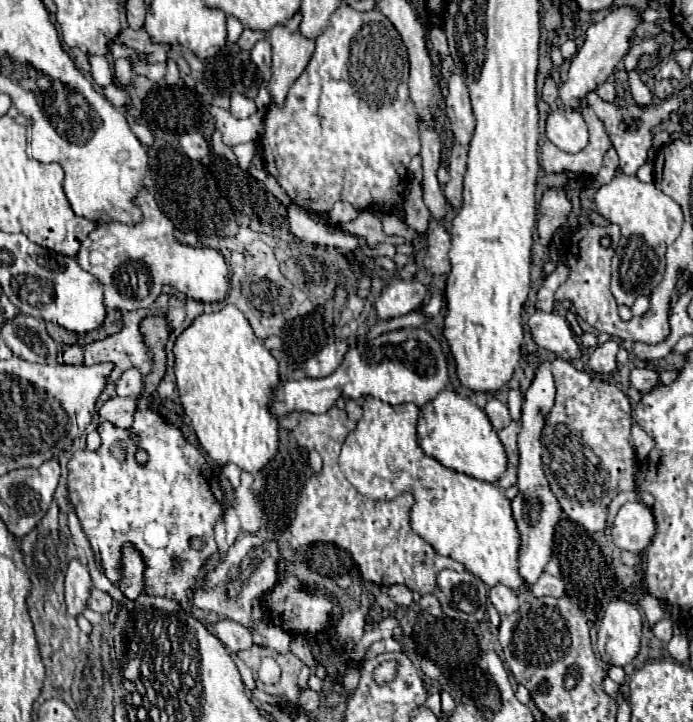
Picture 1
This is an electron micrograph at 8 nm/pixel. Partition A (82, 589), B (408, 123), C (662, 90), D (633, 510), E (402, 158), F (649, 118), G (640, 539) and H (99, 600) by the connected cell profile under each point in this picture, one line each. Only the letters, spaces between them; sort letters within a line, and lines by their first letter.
A
B E
C
D G
F
H

